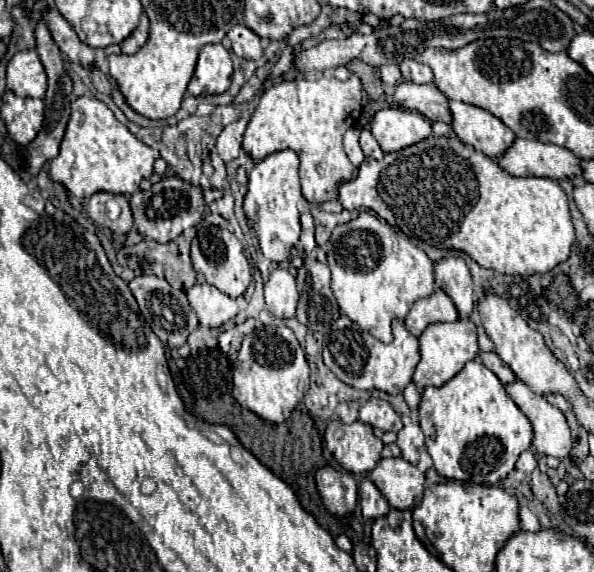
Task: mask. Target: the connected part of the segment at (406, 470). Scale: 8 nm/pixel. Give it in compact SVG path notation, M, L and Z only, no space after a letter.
M403 457L379 459L367 475L395 509L413 509L425 489L425 475Z

